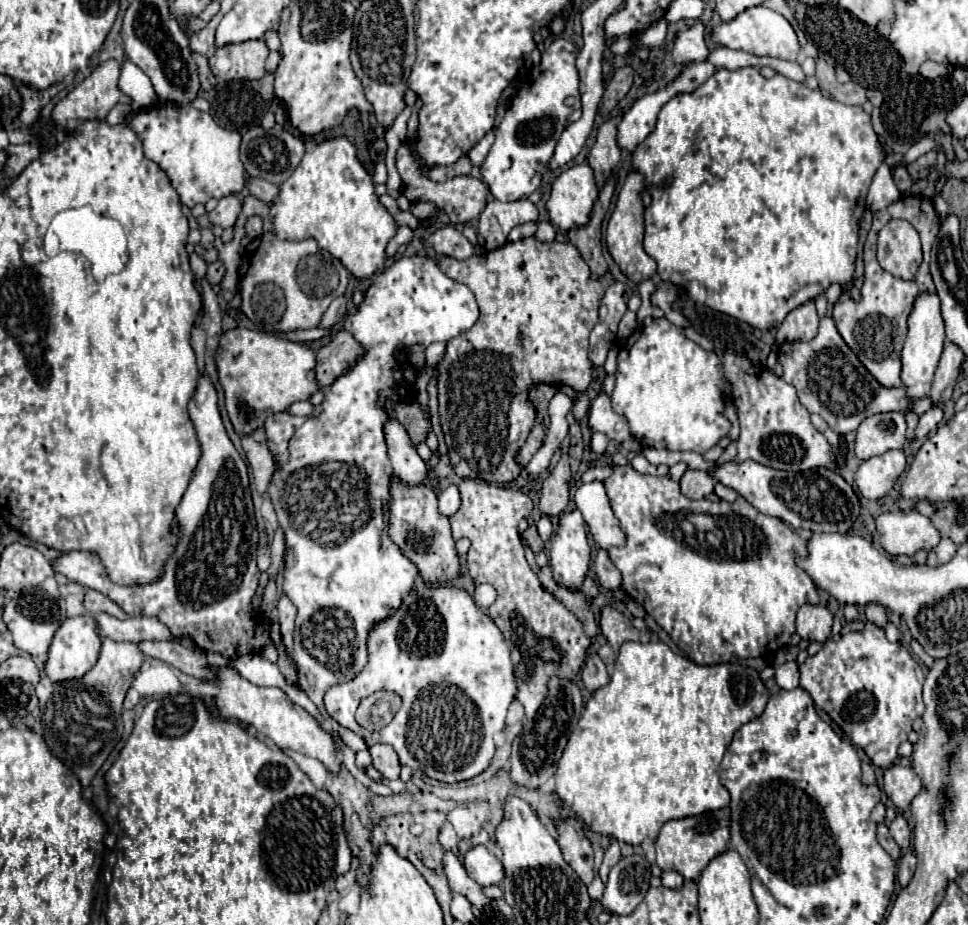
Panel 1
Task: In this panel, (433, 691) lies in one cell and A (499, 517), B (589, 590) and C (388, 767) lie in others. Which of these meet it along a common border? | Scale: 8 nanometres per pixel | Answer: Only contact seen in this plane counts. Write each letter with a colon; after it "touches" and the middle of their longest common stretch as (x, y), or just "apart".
A: touches (509, 649)
B: apart
C: touches (391, 747)

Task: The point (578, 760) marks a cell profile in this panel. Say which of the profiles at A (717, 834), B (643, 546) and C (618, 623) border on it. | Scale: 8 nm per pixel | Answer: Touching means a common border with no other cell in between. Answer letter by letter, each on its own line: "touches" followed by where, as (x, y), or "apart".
A: touches (688, 817)
B: touches (710, 664)
C: touches (633, 641)

